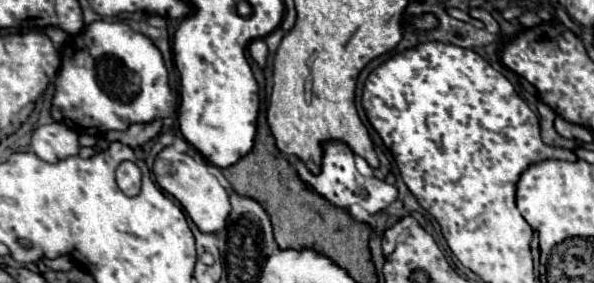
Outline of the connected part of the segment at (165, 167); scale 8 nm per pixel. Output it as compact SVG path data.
M171 145L165 147L155 163L153 163L153 175L159 187L163 187L167 193L171 193L187 211L187 215L193 219L193 223L203 231L203 233L215 233L225 227L227 215L231 211L229 205L229 195L225 187L221 185L219 177L211 171L207 163L197 163L193 157L187 153L175 151Z

